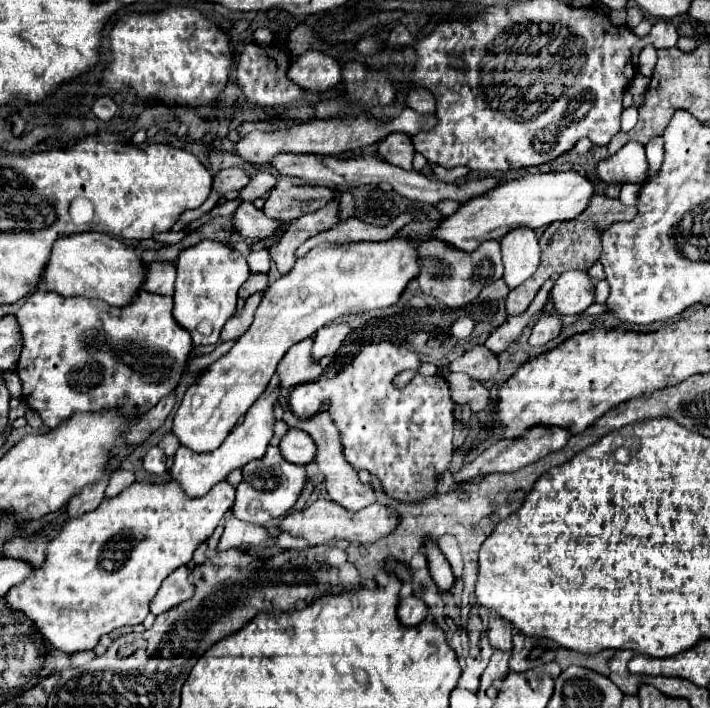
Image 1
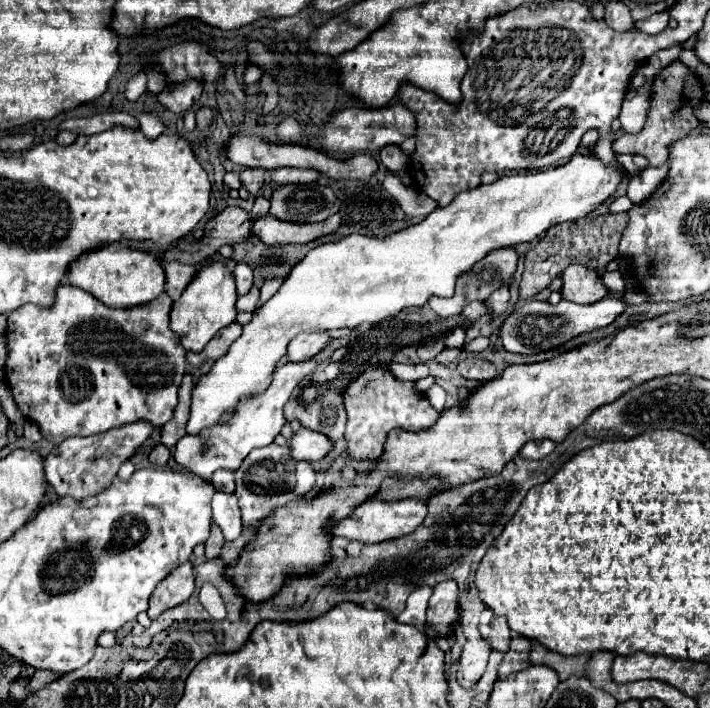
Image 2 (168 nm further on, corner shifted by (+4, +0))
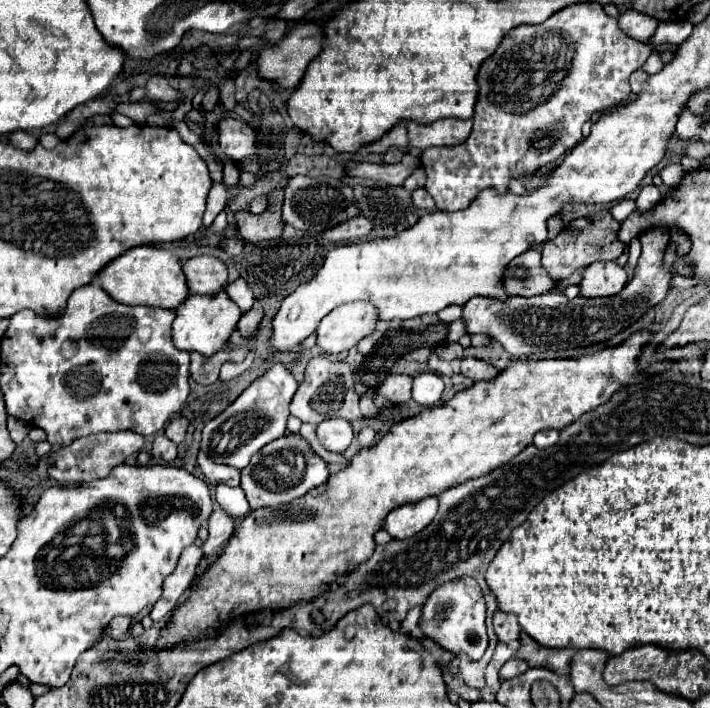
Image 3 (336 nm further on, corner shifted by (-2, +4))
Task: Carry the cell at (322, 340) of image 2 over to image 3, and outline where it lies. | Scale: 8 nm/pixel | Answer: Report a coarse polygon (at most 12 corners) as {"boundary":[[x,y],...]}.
{"boundary":[[371,303],[327,313],[315,335],[321,353],[351,349],[375,327]]}

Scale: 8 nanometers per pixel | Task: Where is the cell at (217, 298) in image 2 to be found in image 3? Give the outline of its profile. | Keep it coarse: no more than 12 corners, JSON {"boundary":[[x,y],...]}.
{"boundary":[[227,291],[187,295],[173,343],[213,355],[241,317]]}

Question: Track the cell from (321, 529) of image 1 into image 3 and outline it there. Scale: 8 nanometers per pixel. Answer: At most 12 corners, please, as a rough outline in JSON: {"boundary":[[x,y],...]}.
{"boundary":[[425,497],[391,511],[383,531],[407,539],[437,513],[437,497]]}

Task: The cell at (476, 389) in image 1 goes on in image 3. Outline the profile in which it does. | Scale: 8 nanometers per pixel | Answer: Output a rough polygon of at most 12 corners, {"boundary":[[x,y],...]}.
{"boundary":[[389,373],[377,395],[395,405],[411,399],[413,377]]}

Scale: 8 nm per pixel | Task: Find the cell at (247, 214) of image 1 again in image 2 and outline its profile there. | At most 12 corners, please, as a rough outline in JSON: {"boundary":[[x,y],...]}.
{"boundary":[[271,215],[253,221],[269,245],[309,243],[339,229],[341,217],[323,223],[281,223]]}

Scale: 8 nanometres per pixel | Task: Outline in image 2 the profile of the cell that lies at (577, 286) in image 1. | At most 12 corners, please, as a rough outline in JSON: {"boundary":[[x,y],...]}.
{"boundary":[[569,265],[561,295],[587,305],[609,293],[591,267]]}

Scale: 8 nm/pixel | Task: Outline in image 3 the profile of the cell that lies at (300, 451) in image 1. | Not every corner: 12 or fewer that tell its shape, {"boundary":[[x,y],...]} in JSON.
{"boundary":[[345,419],[317,425],[319,443],[343,453],[353,441],[353,427]]}

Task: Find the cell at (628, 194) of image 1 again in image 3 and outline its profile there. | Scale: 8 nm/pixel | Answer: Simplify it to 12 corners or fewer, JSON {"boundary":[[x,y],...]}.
{"boundary":[[623,199],[613,205],[611,215],[623,221],[635,209],[635,201]]}

